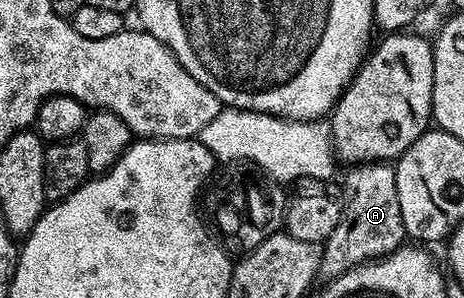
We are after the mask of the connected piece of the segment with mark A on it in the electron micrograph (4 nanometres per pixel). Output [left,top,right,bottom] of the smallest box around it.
[319,161,407,279]

